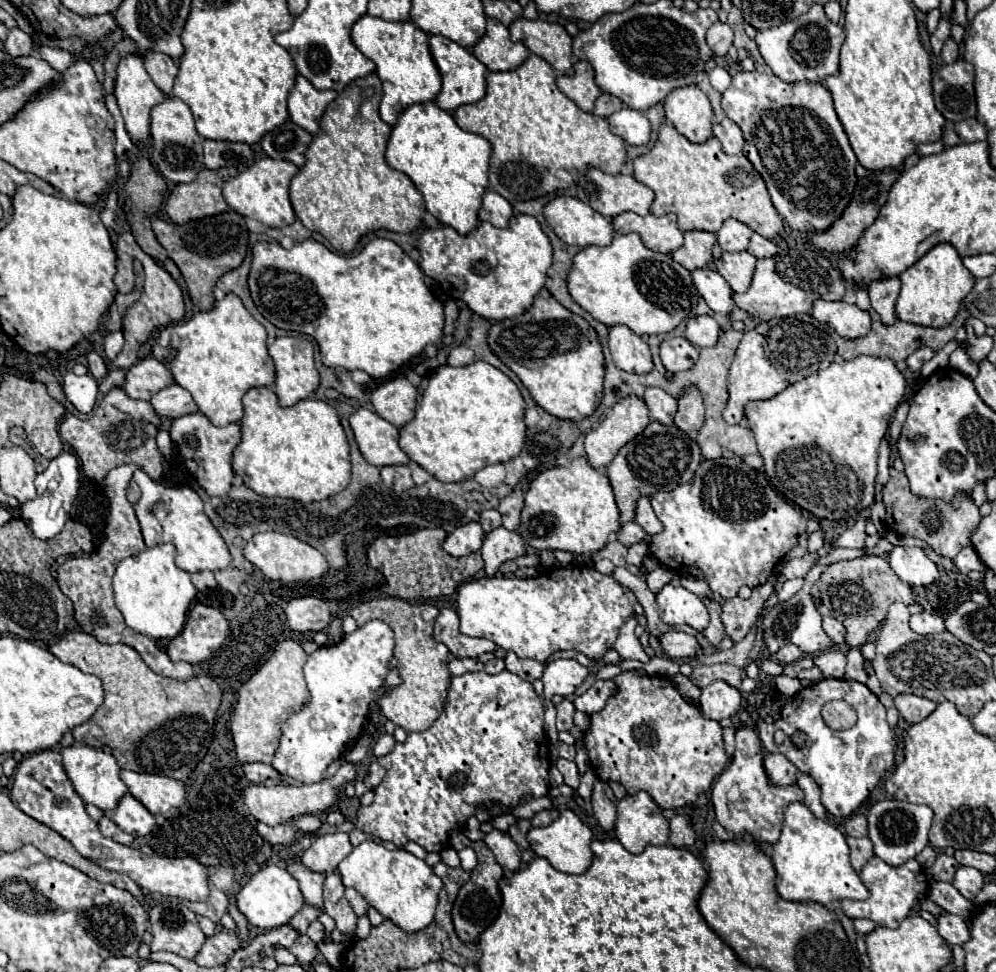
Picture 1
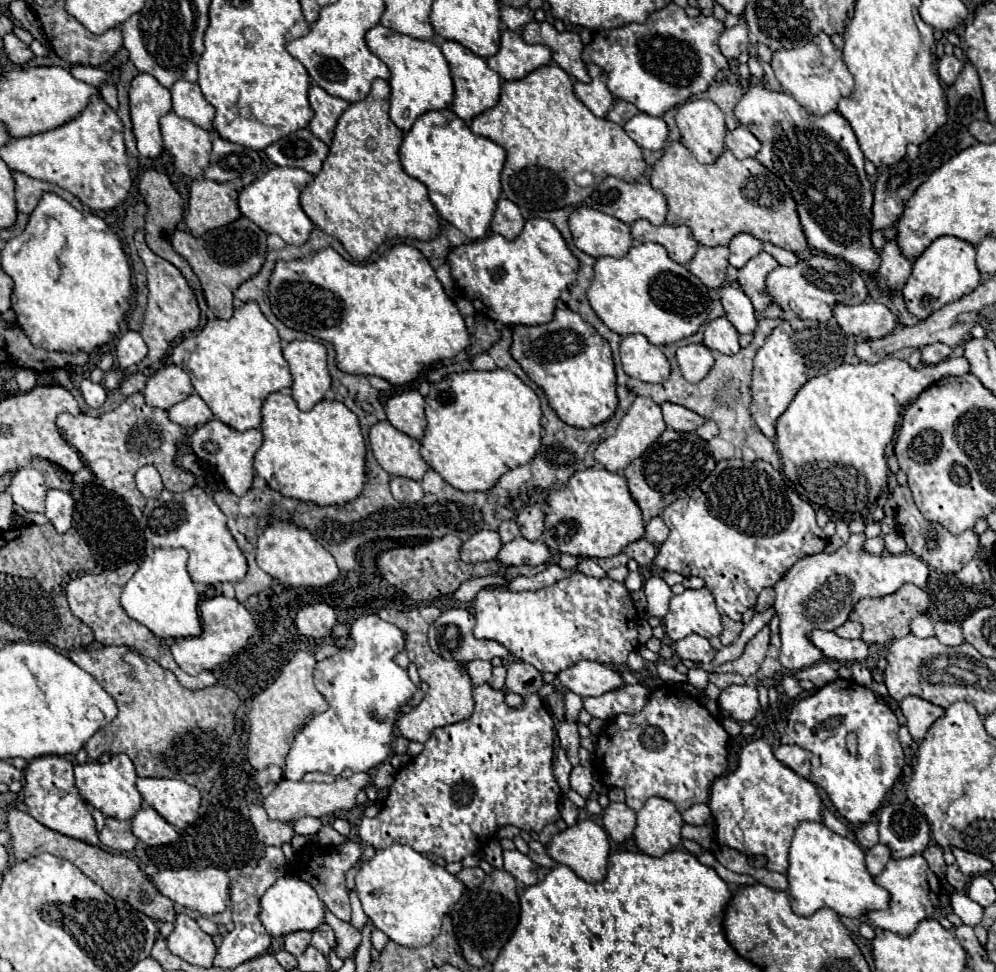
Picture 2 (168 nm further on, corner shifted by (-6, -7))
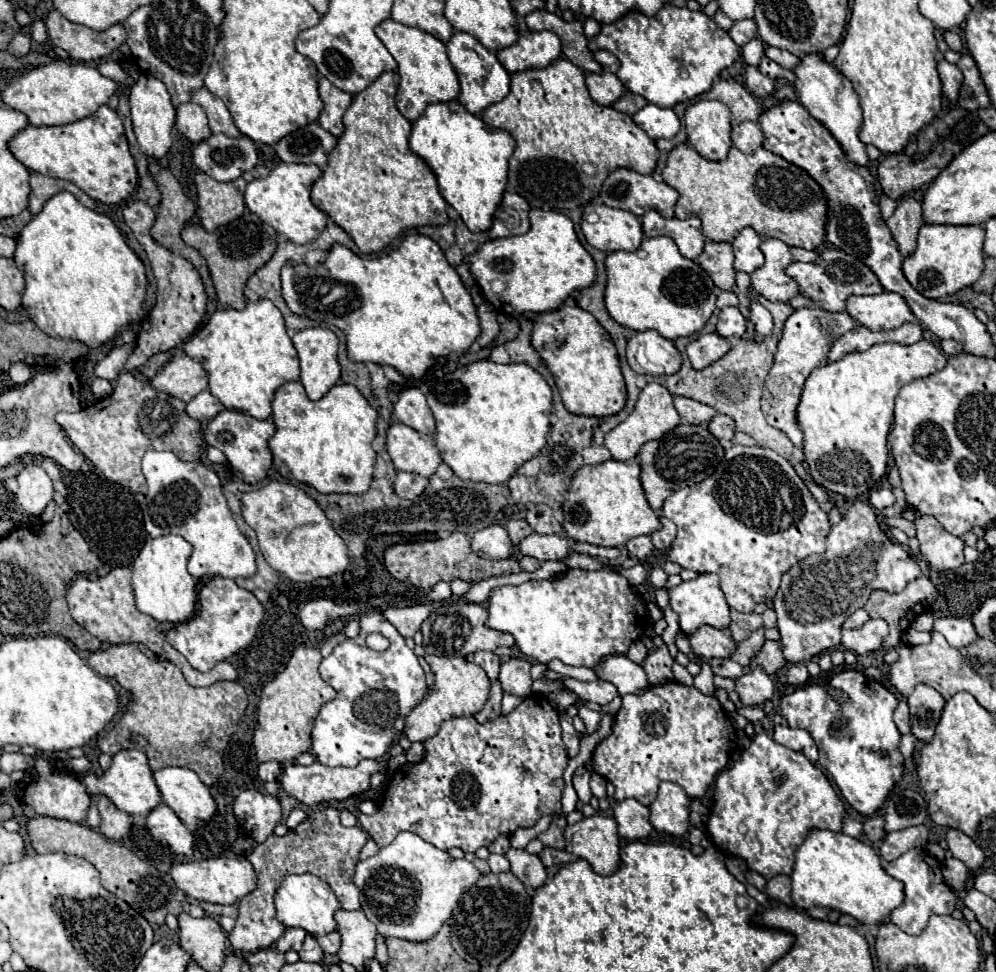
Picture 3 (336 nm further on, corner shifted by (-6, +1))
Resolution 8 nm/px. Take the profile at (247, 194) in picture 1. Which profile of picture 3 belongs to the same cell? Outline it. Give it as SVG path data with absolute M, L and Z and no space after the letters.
M276 164L266 178L252 180L246 186L246 206L270 224L278 234L284 234L294 244L306 244L314 240L326 226L326 214L320 212L310 200L310 188L320 178L322 170L314 164Z

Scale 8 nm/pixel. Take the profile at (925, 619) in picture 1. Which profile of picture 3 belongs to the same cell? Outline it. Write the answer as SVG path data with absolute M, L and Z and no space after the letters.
M952 616L938 618L934 622L934 630L940 632L946 638L946 642L952 644L954 648L962 648L978 640L974 626L968 618L952 618Z

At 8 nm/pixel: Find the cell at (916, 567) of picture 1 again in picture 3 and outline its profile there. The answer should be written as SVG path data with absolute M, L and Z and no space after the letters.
M866 502L850 504L840 524L832 526L826 552L808 556L782 576L772 602L778 614L784 658L792 664L808 662L820 652L836 648L844 620L866 604L872 590L886 588L888 592L902 592L918 576L920 566L902 544L892 542L880 530L874 510Z

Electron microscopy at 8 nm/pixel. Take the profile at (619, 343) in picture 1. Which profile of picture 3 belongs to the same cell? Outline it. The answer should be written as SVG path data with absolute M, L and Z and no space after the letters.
M644 330L644 332L634 332L630 338L628 338L628 346L626 346L626 358L628 358L628 364L634 372L640 372L640 374L648 374L646 368L642 368L636 360L636 352L638 352L638 346L644 346L644 354L648 358L648 362L656 364L656 366L662 366L664 374L674 374L678 372L680 364L682 364L682 358L678 354L678 350L674 348L672 340L666 340L662 338L656 330Z

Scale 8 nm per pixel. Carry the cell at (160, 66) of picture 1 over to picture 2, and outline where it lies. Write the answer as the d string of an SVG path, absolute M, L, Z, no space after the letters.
M178 80L170 92L172 92L172 104L174 104L172 112L176 112L182 118L188 118L190 122L194 122L196 126L208 132L214 132L214 124L212 124L214 108L208 104L198 84Z

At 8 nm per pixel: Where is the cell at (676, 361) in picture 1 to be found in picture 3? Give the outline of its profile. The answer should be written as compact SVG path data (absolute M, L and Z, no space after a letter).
M700 334L686 346L686 354L694 370L702 370L722 358L730 350L730 342L718 334Z

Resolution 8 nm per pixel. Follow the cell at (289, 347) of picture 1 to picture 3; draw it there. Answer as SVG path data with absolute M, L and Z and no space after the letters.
M306 328L306 330L300 330L292 336L292 344L294 344L298 358L300 358L300 368L302 368L300 382L306 390L306 394L310 400L320 400L340 380L340 366L336 360L338 338L328 328Z

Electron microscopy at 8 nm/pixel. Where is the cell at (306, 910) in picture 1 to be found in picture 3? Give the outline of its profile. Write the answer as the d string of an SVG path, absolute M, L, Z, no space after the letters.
M286 928L286 932L278 938L276 950L278 952L288 952L288 950L300 950L302 942L306 938L306 932L302 928Z

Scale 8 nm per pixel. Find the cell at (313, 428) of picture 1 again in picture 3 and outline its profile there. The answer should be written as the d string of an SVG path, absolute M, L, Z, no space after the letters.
M286 382L274 392L272 400L272 420L276 424L274 436L268 440L270 454L274 456L274 468L290 482L302 482L316 488L322 494L362 494L368 490L376 452L372 450L372 440L376 436L376 410L366 402L366 398L352 384L336 384L318 402L308 400L304 386L300 382Z

